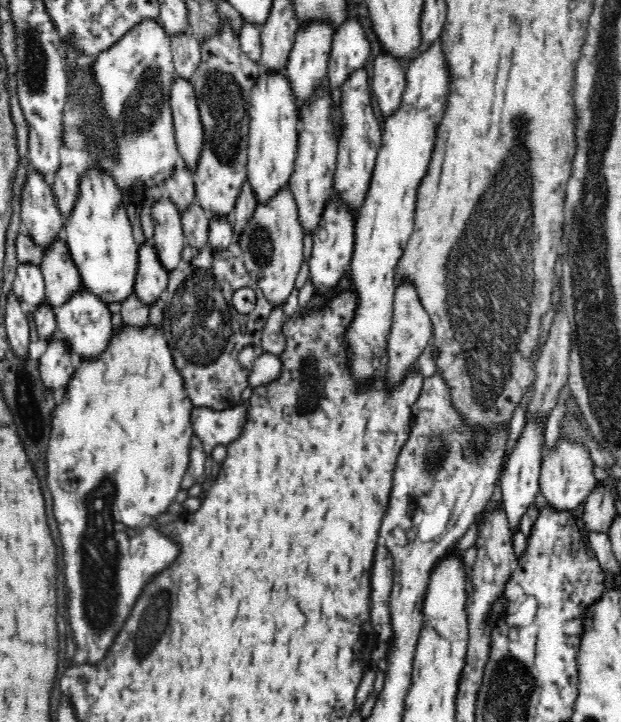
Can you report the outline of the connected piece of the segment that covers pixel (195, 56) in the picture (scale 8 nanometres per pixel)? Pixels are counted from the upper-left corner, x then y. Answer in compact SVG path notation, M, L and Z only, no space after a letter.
M190 31L172 35L170 39L176 74L189 82L201 61L201 44Z

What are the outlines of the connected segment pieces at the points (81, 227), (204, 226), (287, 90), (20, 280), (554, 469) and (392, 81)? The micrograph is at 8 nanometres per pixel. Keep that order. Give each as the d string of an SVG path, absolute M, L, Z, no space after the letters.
M90 148L88 168L79 180L79 195L71 216L64 221L62 236L72 262L77 266L81 284L106 305L122 302L136 284L139 245L132 237L132 226L125 210L123 194L112 176L98 166L106 159L102 148Z
M197 203L188 206L181 212L181 223L184 229L185 242L198 250L204 248L209 237L209 218L206 211Z
M262 69L250 98L247 180L257 203L268 204L276 192L289 186L294 172L300 129L299 112L285 71Z
M19 263L13 291L20 302L28 302L38 308L45 302L45 286L41 267L32 263Z
M558 437L556 445L551 448L543 458L539 487L546 498L546 502L556 511L576 510L586 497L596 488L599 482L594 476L594 461L590 457L590 451L586 451L586 445L580 441L570 441L568 437Z
M381 51L374 61L372 92L384 118L400 106L406 84L406 65L391 54Z

